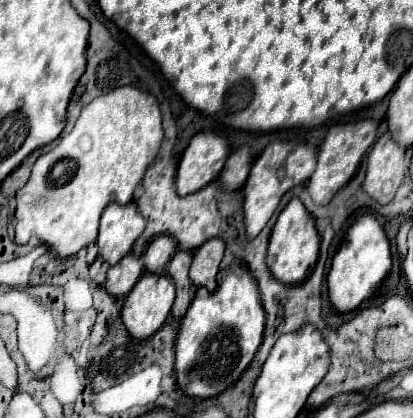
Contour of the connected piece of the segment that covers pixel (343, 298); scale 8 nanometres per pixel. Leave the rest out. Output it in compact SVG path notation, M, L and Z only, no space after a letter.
M359 214L353 224L347 228L345 240L337 254L333 256L331 270L327 274L327 288L331 304L339 312L355 310L365 298L369 298L381 280L389 274L391 268L391 252L389 240L381 228L381 224L371 214Z

